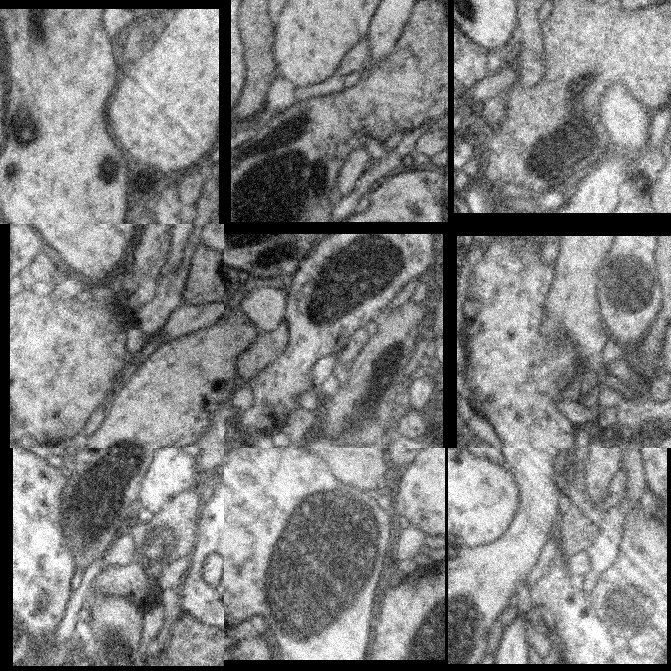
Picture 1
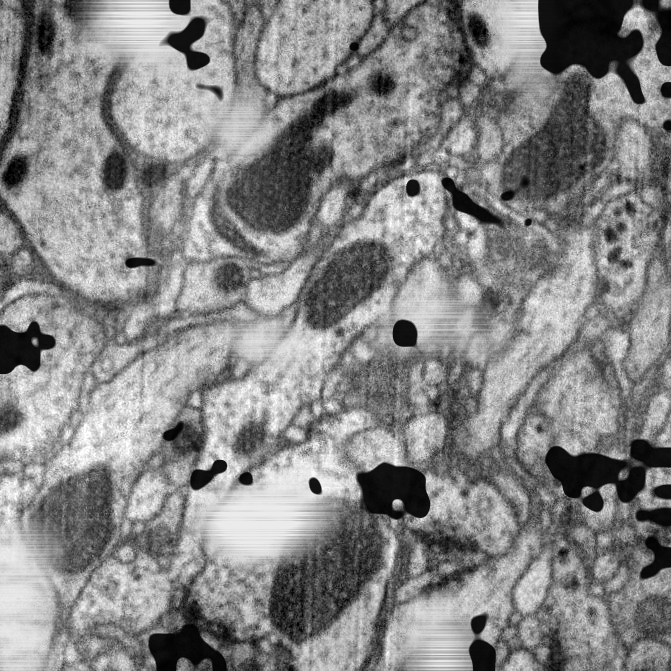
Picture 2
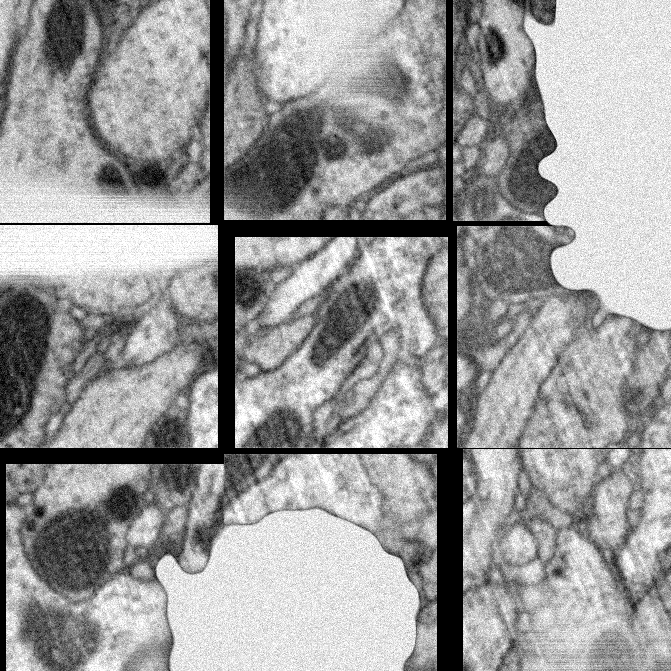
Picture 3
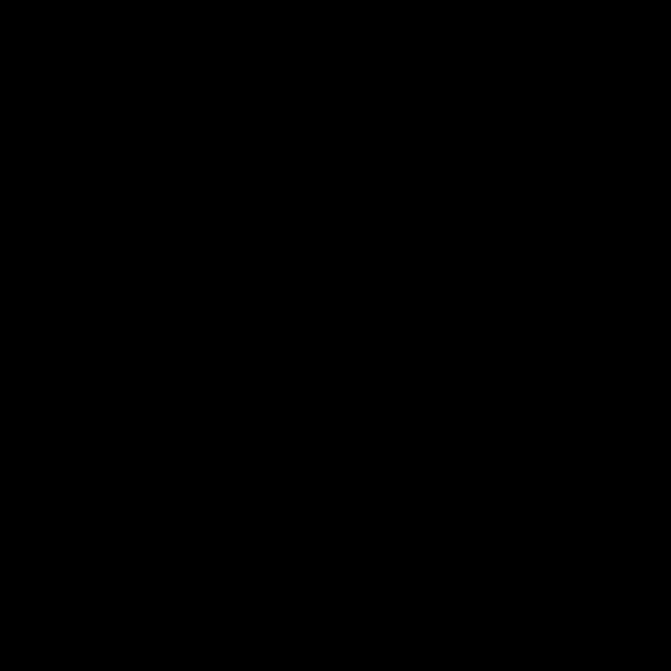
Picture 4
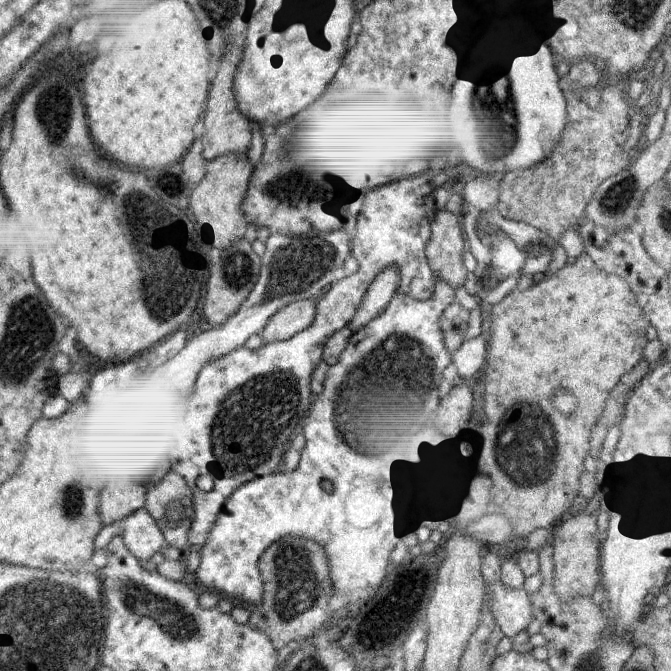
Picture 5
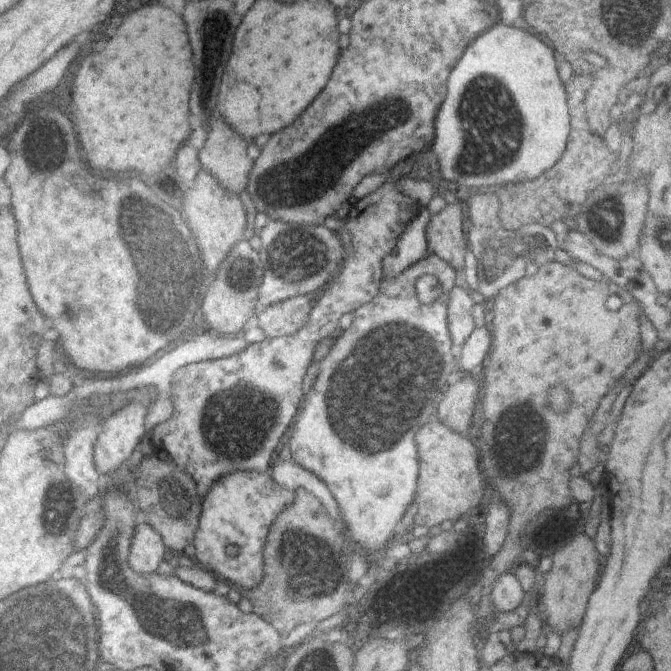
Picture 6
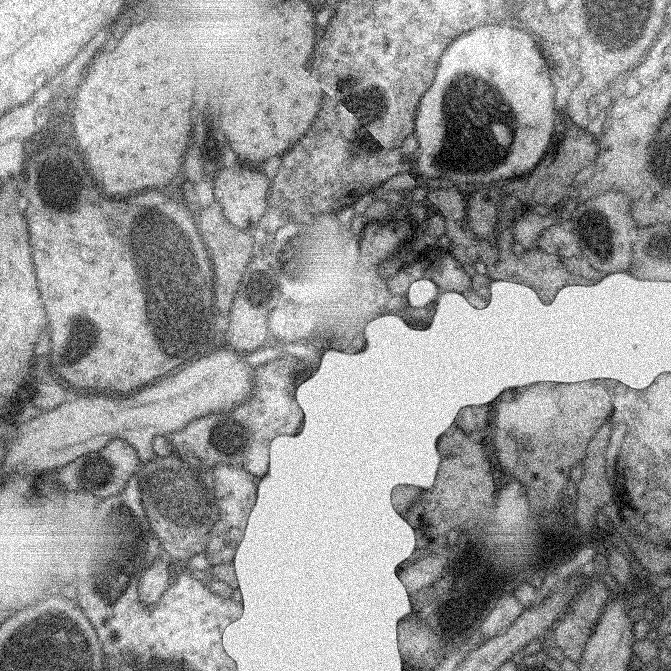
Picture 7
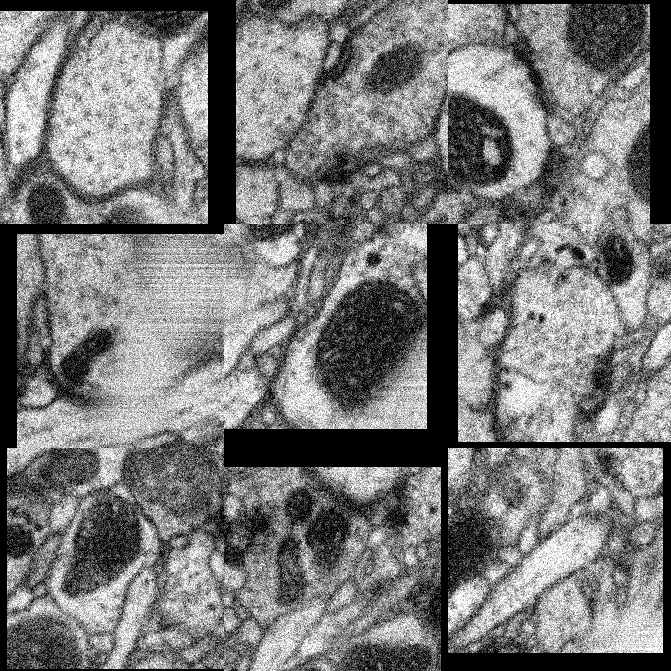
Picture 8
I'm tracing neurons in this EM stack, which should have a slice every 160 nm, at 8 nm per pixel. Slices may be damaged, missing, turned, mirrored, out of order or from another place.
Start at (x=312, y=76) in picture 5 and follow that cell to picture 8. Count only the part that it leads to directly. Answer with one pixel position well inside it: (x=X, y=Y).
(x=261, y=85)

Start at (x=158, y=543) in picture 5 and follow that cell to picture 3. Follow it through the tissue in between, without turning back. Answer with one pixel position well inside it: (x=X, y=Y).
(x=145, y=530)

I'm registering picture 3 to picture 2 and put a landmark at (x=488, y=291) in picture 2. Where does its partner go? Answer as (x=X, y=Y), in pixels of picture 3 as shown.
(x=497, y=293)

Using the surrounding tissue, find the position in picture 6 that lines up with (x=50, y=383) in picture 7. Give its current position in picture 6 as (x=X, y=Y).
(x=40, y=372)

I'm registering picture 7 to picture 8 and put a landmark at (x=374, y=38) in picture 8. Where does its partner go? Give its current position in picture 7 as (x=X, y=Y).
(x=352, y=28)

